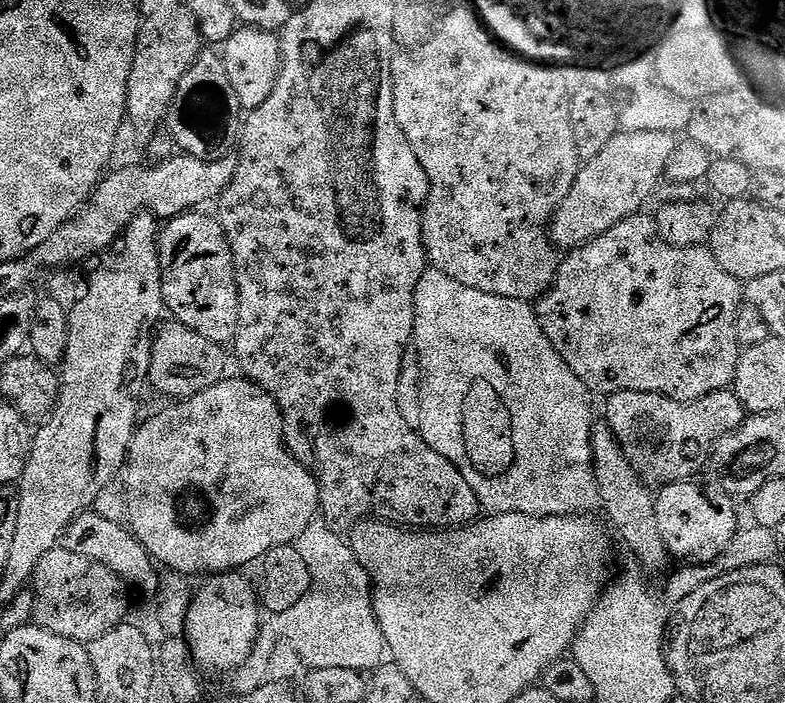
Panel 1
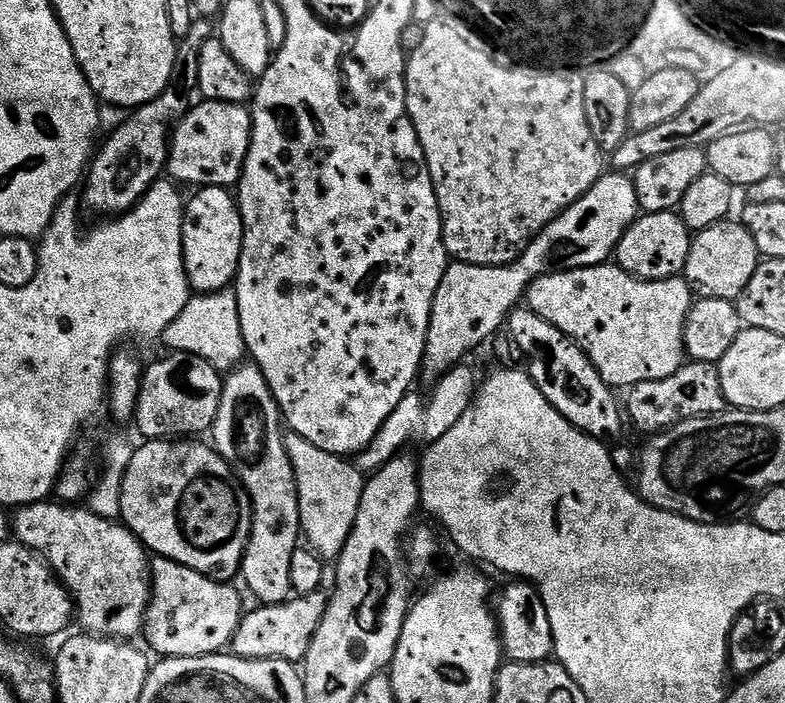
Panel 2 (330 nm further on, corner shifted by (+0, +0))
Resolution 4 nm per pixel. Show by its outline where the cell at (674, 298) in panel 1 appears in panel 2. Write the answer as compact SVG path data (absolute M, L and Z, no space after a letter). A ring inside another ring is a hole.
M612 262L595 264L592 268L576 268L573 272L561 270L559 272L551 272L549 276L539 276L528 288L526 293L527 307L540 315L546 322L553 324L558 330L562 330L562 334L566 334L570 337L570 339L587 354L592 365L598 370L600 377L616 390L619 390L619 388L621 388L621 390L627 390L638 382L650 382L651 380L670 378L670 374L674 374L677 370L684 367L686 363L684 327L686 326L686 314L692 309L693 303L694 293L687 280L683 278L677 278L675 280L639 280L630 274L626 274Z

